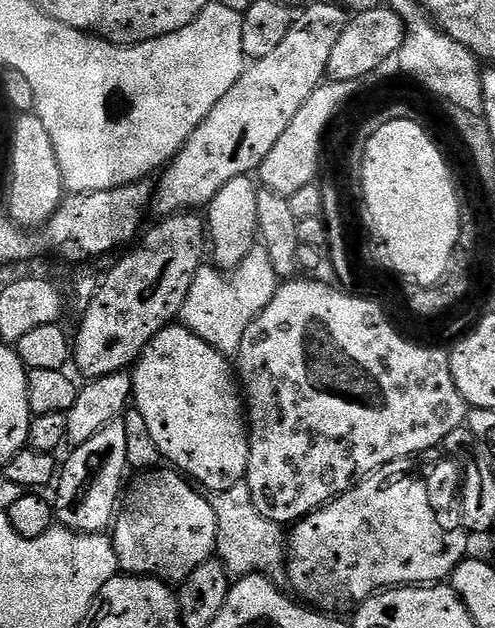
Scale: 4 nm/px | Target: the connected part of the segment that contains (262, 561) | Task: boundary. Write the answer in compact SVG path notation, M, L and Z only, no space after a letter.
M247 483L230 487L230 491L211 494L208 502L210 507L214 507L218 560L227 567L229 574L236 579L253 575L269 577L274 584L287 586L285 526L266 519L266 515L256 510Z

